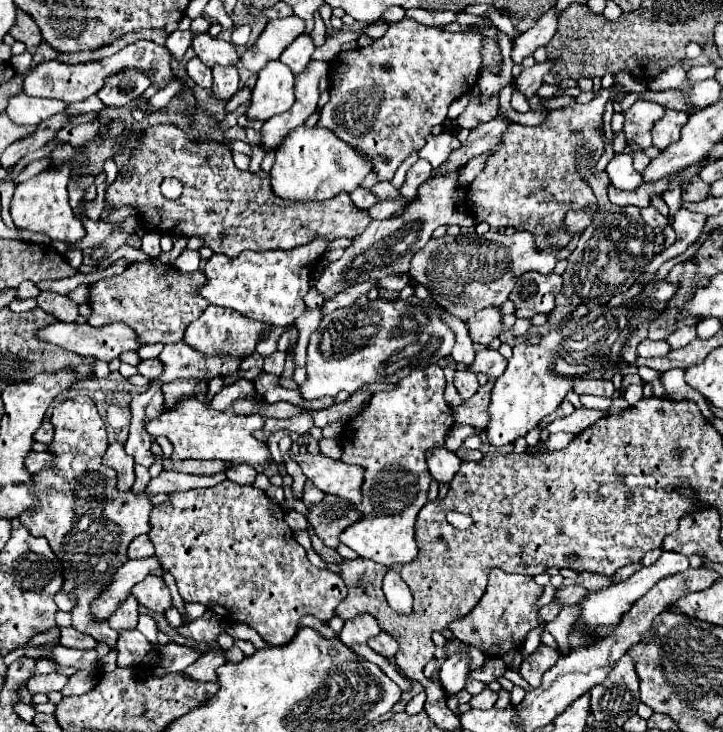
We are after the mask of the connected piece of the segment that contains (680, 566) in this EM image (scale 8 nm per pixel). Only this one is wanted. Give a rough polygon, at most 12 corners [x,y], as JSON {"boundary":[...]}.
{"boundary":[[677,552],[607,586],[579,604],[579,620],[609,626],[665,576],[685,572]]}

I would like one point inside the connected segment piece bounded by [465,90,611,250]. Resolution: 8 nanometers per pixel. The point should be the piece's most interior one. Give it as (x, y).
(533, 180)

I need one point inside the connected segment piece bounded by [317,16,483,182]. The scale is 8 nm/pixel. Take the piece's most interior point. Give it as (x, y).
(384, 99)

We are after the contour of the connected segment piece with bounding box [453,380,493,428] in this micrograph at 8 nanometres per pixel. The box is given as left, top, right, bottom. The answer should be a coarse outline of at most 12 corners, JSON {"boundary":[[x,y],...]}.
{"boundary":[[493,380],[453,408],[455,422],[485,428]]}

